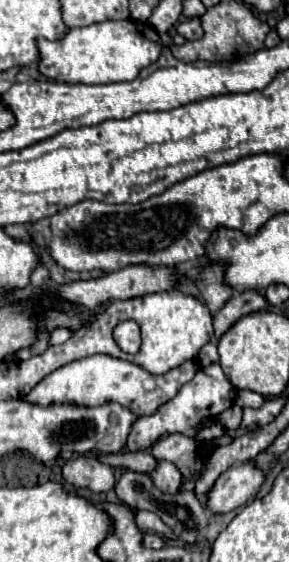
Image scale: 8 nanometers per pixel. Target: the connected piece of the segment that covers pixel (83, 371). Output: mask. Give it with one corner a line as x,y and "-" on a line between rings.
92,355
84,357
72,363
66,363
64,367
58,367
50,375
46,375
28,395
22,399
40,407
52,405
52,403
70,403
70,405
82,405
82,407
96,407
104,403
120,403
128,407
134,415
144,417
152,415
160,405
170,401
184,383
188,383
198,371
196,361
186,361
180,367
164,373
164,375
150,375
142,367
136,367
134,363
112,359
108,355

